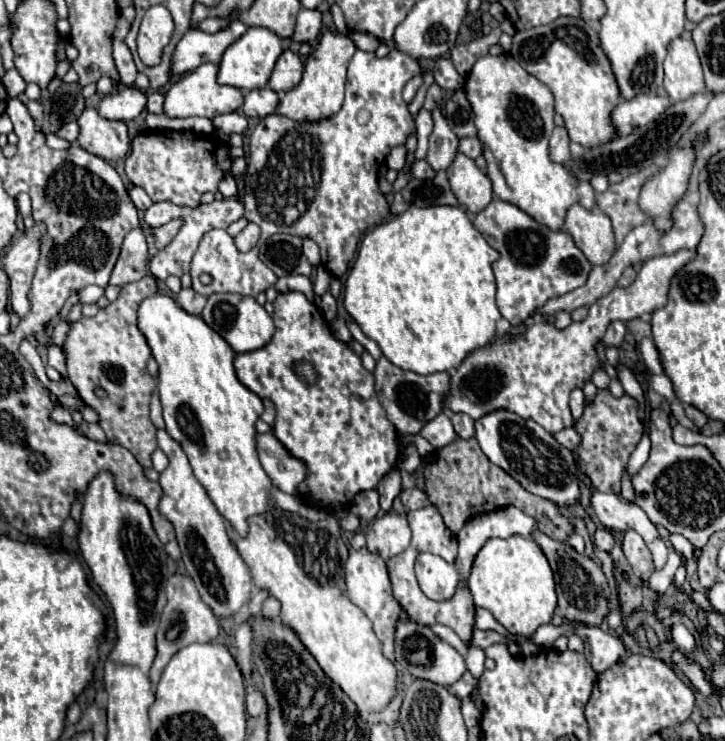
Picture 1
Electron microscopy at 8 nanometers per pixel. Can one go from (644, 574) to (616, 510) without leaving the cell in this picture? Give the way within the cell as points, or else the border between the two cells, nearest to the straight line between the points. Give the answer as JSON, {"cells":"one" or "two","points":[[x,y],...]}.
{"cells":"two","points":[[622,532],[633,529],[642,536],[649,552],[652,554],[655,570]]}

